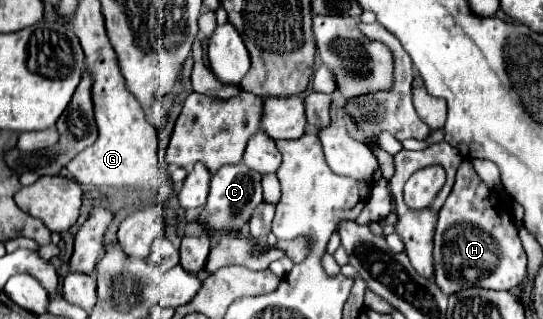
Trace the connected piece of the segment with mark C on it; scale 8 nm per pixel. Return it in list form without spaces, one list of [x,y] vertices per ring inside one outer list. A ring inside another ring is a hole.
[[[244,163],[238,165],[224,165],[218,173],[212,175],[210,193],[204,211],[198,215],[198,221],[204,223],[208,229],[224,229],[224,231],[242,231],[250,219],[254,207],[262,201],[262,185],[260,173],[248,169]]]

